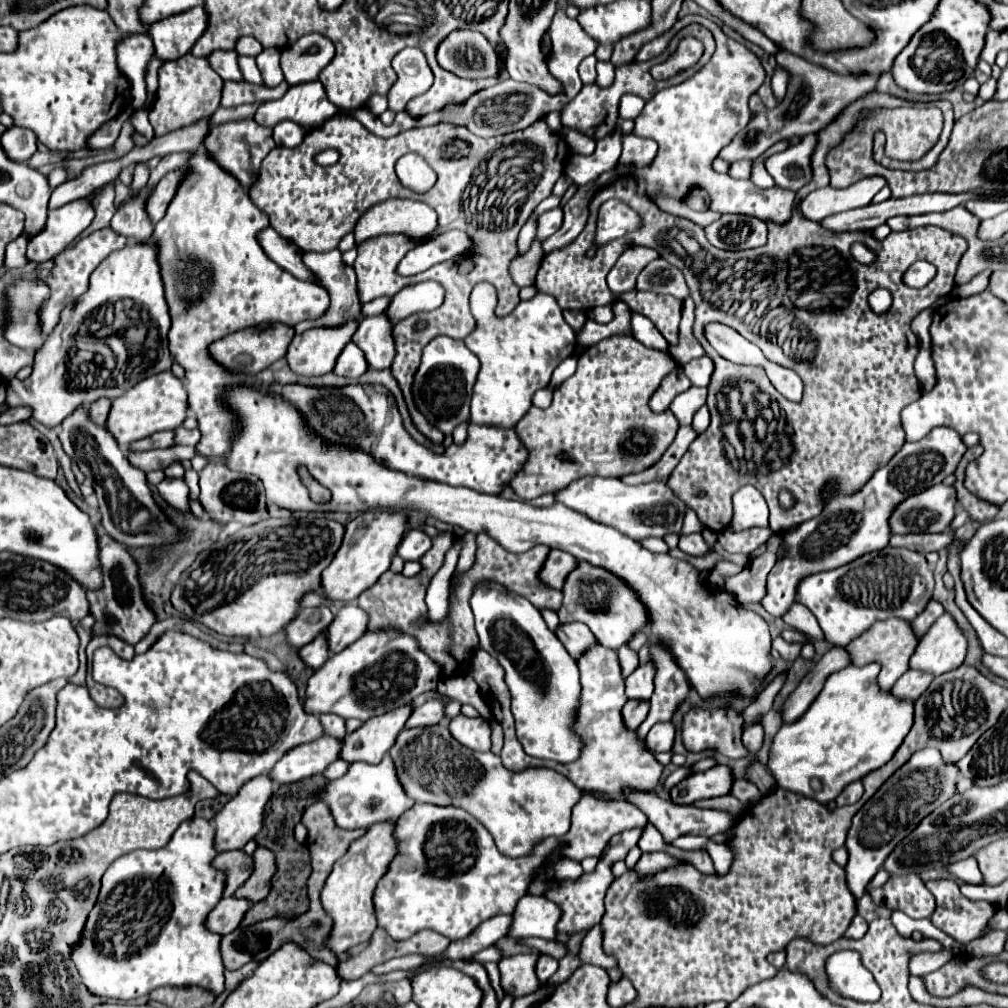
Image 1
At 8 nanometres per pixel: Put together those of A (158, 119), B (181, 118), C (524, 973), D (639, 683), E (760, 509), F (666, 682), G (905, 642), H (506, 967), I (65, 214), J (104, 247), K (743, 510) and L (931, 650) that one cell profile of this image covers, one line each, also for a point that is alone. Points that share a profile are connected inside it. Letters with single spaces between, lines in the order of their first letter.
A B
C H
D
E K
F
G
I
J
L

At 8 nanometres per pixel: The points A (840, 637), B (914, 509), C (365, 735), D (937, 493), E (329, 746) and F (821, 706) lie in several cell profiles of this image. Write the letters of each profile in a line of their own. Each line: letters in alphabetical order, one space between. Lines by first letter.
A
B D
C
E
F

